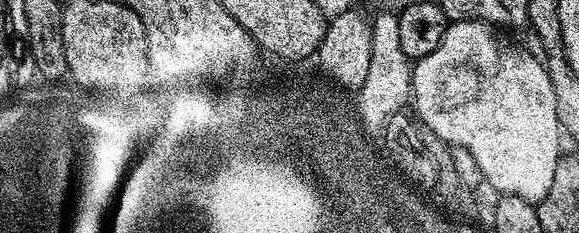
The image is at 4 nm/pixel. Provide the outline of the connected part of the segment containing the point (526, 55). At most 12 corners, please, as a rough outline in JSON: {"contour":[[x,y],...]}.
{"contour":[[457,20],[412,67],[418,116],[502,194],[548,195],[563,150],[540,57]]}

